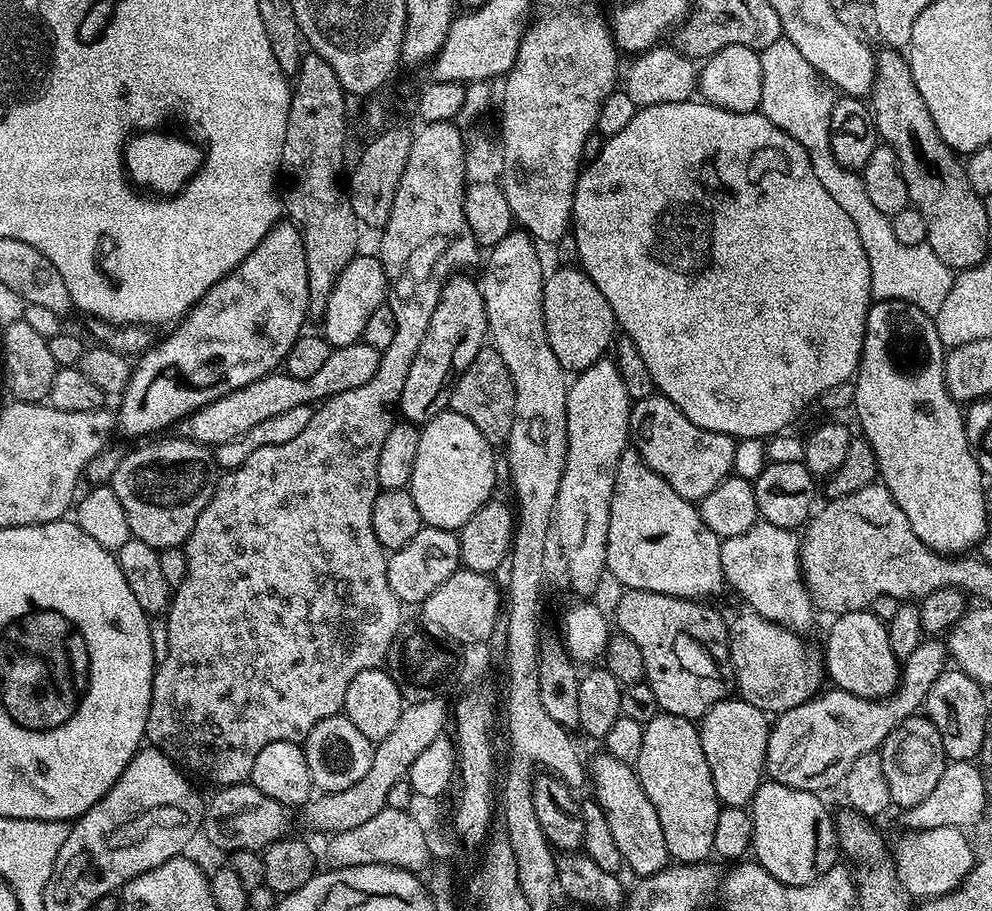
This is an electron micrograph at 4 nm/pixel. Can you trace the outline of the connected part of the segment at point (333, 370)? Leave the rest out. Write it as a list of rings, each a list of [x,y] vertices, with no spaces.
[[[357,342],[350,346],[333,348],[330,358],[326,358],[326,362],[311,378],[294,378],[283,370],[277,370],[250,382],[250,386],[242,386],[242,390],[228,392],[213,404],[202,406],[183,421],[183,435],[194,443],[205,446],[230,442],[238,438],[238,434],[246,434],[246,430],[258,426],[258,422],[274,418],[274,414],[286,414],[286,410],[294,410],[294,406],[303,404],[315,405],[342,394],[342,390],[358,390],[358,386],[374,378],[374,370],[379,365],[380,357],[376,348],[369,344]]]

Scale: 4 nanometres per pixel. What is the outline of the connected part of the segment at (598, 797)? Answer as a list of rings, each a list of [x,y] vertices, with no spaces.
[[[599,754],[592,760],[592,788],[594,799],[606,814],[606,822],[610,822],[610,834],[614,834],[614,842],[618,846],[621,861],[633,872],[633,877],[653,876],[669,867],[670,857],[666,850],[666,838],[662,838],[662,822],[658,822],[658,813],[654,810],[654,802],[646,798],[646,790],[642,790],[642,782],[636,777],[636,769],[626,762],[618,762],[618,758],[607,754]]]

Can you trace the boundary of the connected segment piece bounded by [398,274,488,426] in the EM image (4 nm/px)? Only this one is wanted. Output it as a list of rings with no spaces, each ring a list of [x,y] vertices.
[[[460,274],[445,284],[438,306],[434,310],[434,318],[430,318],[430,326],[422,338],[422,346],[418,346],[418,354],[414,354],[414,362],[410,362],[410,370],[406,370],[406,383],[402,386],[398,412],[407,423],[417,426],[429,424],[438,414],[442,414],[450,404],[450,389],[458,377],[474,362],[480,349],[485,347],[488,336],[488,315],[484,299],[480,293],[479,283],[475,279],[467,280],[467,275]]]

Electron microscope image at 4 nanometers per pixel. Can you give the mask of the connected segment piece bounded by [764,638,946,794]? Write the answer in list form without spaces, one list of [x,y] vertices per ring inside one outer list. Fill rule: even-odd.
[[[928,638],[918,646],[918,650],[914,650],[914,654],[910,654],[908,660],[903,661],[899,684],[883,700],[858,698],[833,687],[832,692],[821,691],[812,699],[779,713],[768,733],[764,759],[767,779],[794,790],[817,794],[824,794],[835,784],[837,787],[862,754],[877,751],[886,734],[890,734],[898,722],[917,715],[923,709],[926,694],[930,694],[930,686],[934,686],[934,678],[945,671],[945,645],[939,639]]]

